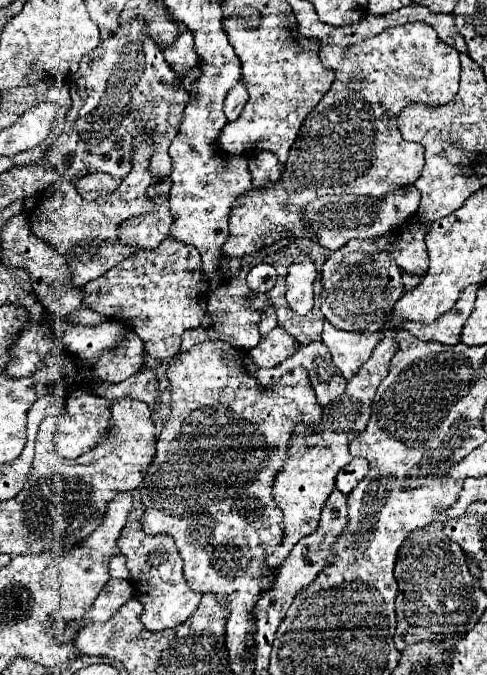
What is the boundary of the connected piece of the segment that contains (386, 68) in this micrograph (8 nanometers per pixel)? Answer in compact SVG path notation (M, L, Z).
M413 22L403 26L385 28L377 36L363 40L353 46L335 46L325 44L319 50L321 62L335 72L335 82L331 90L323 96L323 100L307 114L305 122L299 130L301 146L291 146L287 166L281 178L275 184L267 184L265 188L253 188L243 192L243 196L235 198L229 216L229 236L223 244L225 256L251 254L263 246L271 246L281 238L311 238L311 234L301 224L301 208L321 196L341 196L341 194L357 194L357 196L373 196L383 198L395 188L413 184L425 164L425 148L415 142L403 140L397 128L397 116L409 102L423 102L427 106L447 104L455 98L459 88L459 54L455 48L447 46L439 40L437 32L425 22Z

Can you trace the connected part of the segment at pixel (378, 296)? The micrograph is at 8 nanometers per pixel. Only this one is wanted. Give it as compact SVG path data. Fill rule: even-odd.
M349 240L343 248L333 252L325 260L321 276L323 276L321 312L325 320L329 320L333 326L349 332L383 330L391 320L395 302L403 296L403 290L405 290L401 282L401 268L395 264L395 260L389 254L379 252L371 244L371 240ZM349 252L367 252L371 254L371 260L355 266L347 266L343 258Z

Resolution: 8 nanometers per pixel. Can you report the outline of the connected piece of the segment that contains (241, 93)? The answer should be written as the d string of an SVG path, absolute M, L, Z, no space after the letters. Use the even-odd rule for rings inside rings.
M239 82L225 98L225 116L229 122L233 122L235 118L239 118L243 106L247 102L247 90L243 86L243 82Z

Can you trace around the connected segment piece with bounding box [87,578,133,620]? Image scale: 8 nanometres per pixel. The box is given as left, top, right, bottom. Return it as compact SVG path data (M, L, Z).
M111 578L97 596L95 604L89 608L87 620L109 620L119 610L119 606L129 598L133 598L131 582Z

